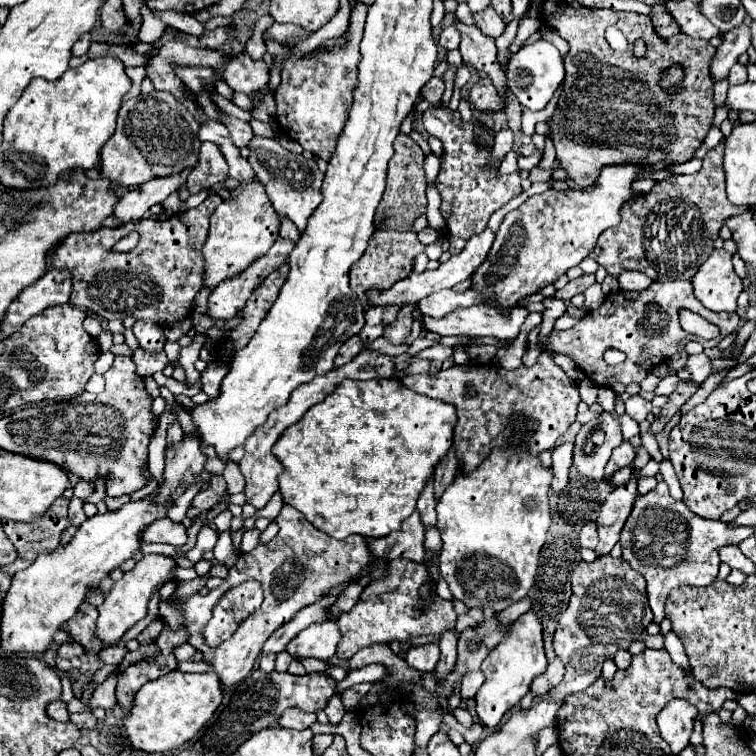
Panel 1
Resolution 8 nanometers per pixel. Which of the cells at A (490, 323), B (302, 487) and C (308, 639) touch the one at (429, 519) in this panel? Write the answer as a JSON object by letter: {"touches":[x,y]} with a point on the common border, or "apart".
{"A":"apart","B":{"touches":[421,490]},"C":"apart"}

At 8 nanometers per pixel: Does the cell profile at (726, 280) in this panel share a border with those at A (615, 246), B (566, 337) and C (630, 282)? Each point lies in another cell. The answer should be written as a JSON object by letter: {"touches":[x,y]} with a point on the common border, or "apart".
{"A":{"touches":[701,264]},"B":{"touches":[703,304]},"C":"apart"}

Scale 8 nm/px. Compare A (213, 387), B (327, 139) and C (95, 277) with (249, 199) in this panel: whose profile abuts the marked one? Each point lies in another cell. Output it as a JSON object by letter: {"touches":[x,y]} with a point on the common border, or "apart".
{"A":"apart","B":"apart","C":{"touches":[205,242]}}

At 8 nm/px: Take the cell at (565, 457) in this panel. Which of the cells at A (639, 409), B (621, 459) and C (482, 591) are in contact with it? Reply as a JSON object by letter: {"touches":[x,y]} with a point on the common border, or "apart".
{"A":"apart","B":"apart","C":{"touches":[552,478]}}

